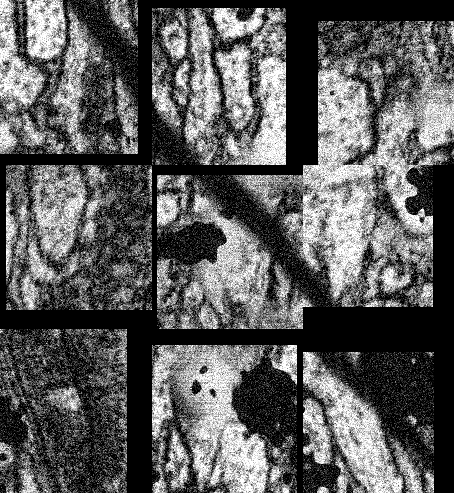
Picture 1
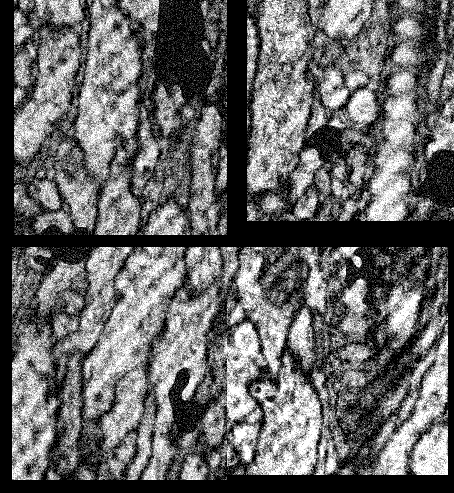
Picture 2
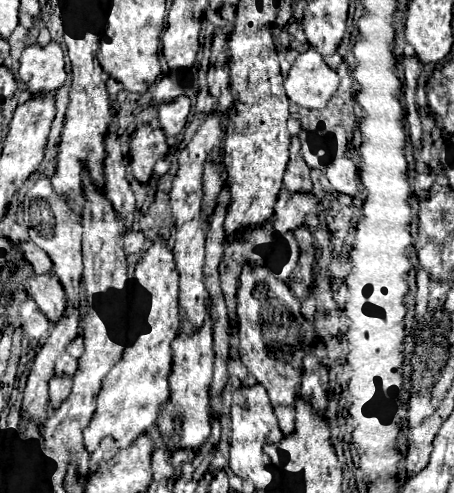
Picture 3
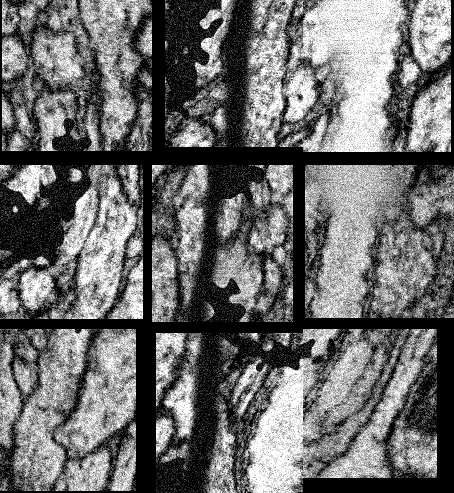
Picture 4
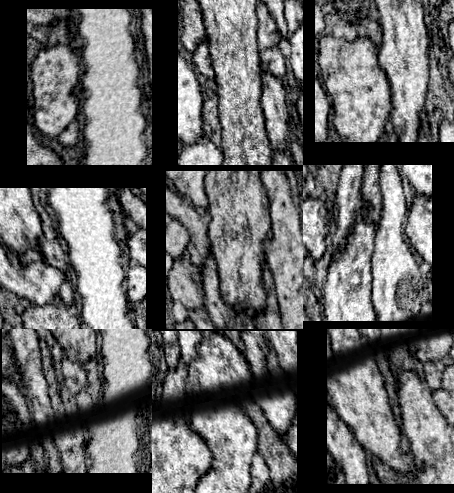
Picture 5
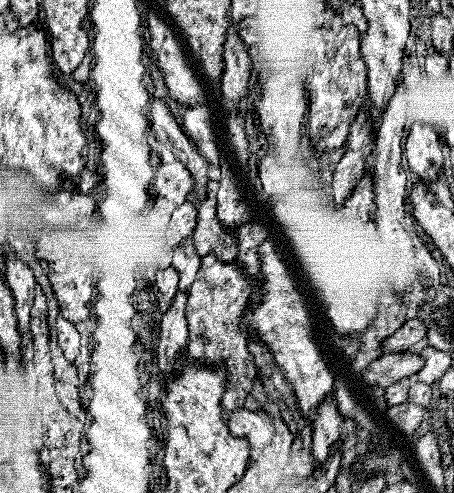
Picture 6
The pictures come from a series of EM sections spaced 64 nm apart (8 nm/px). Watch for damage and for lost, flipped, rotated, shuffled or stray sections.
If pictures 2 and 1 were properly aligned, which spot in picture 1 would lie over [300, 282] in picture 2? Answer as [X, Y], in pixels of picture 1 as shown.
[177, 388]

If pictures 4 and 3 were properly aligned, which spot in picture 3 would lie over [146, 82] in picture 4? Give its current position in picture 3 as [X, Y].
[110, 84]

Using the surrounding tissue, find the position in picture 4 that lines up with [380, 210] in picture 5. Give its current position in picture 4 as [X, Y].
[108, 124]

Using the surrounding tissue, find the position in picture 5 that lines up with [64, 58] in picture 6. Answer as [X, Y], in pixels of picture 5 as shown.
[47, 125]

